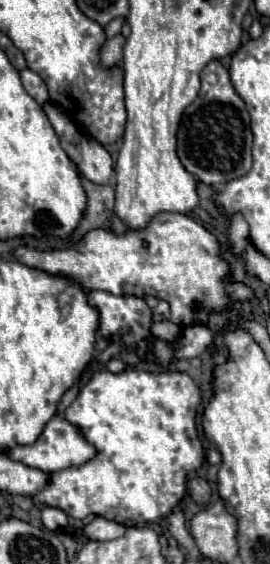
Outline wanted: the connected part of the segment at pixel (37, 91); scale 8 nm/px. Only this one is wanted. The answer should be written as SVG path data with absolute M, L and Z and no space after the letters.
M22 69L22 71L20 71L20 77L22 77L22 85L24 85L24 89L28 91L28 95L32 95L40 105L42 105L44 101L48 101L46 85L44 85L44 81L42 81L34 71Z

